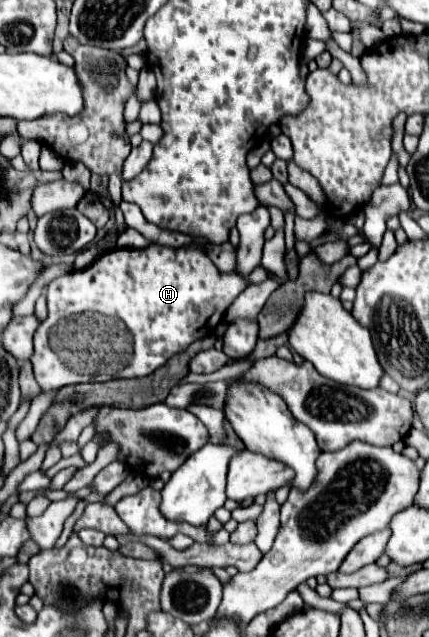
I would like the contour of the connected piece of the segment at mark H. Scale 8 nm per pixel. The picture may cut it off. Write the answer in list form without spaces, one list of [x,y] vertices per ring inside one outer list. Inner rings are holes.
[[[148,245],[144,249],[112,249],[106,251],[84,271],[72,271],[54,279],[46,287],[48,317],[34,335],[34,377],[42,391],[58,391],[66,385],[96,383],[110,379],[146,377],[162,367],[172,355],[184,351],[196,339],[212,333],[224,319],[230,303],[246,289],[240,275],[224,275],[208,259],[200,247],[162,247]],[[114,317],[124,323],[128,335],[118,331]]]

